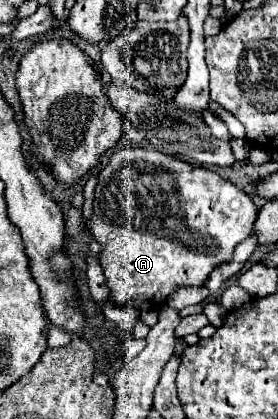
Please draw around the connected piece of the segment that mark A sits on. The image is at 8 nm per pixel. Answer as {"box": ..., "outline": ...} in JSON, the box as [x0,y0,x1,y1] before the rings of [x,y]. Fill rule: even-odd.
{"box":[87,148,257,312],"outline":[[[123,148],[109,158],[109,164],[99,174],[93,214],[87,220],[87,228],[103,246],[101,266],[111,290],[109,300],[145,312],[159,310],[167,296],[175,292],[175,286],[203,286],[211,270],[217,264],[229,262],[235,246],[253,232],[255,218],[257,206],[253,198],[237,190],[217,172],[187,164],[157,150]],[[179,198],[185,208],[185,226],[191,232],[179,230]]]}

